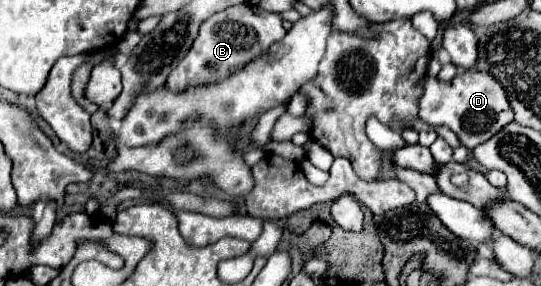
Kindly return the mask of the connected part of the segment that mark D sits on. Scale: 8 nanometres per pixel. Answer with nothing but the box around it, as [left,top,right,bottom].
[419,70,513,150]

